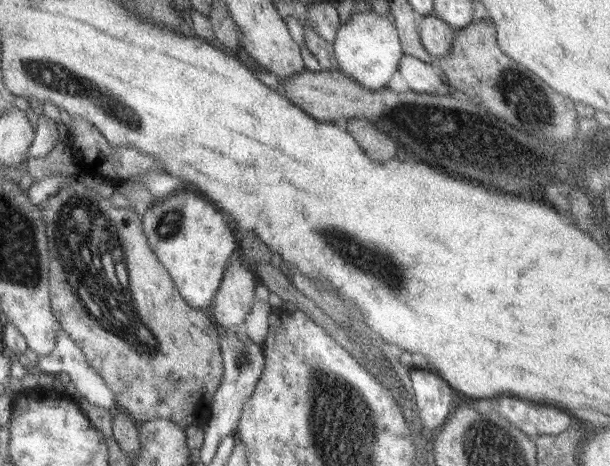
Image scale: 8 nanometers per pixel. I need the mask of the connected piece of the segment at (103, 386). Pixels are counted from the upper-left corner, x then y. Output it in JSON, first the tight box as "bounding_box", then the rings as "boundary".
{"bounding_box":[34,325,119,414],"boundary":[[[59,325],[57,344],[47,357],[40,357],[34,367],[41,368],[43,373],[58,375],[67,373],[70,381],[81,392],[91,405],[105,408],[114,414],[119,407],[110,387],[93,367],[75,340]]]}

